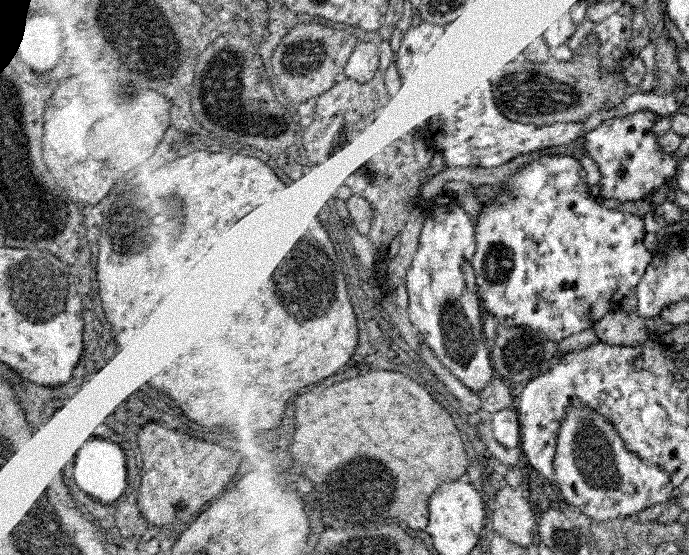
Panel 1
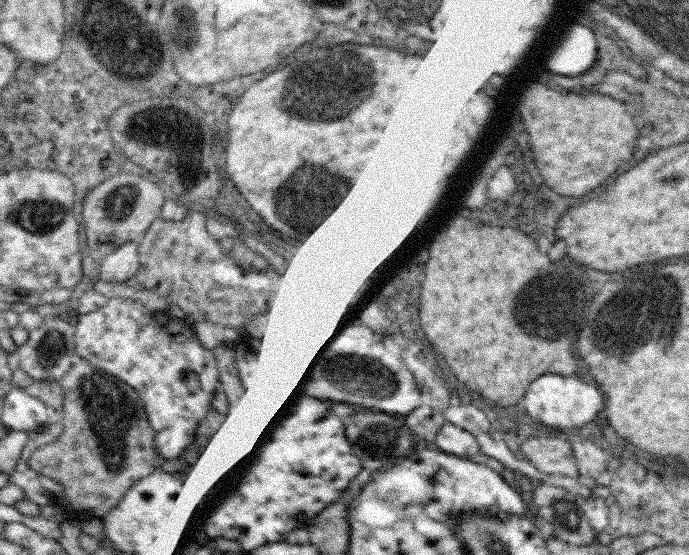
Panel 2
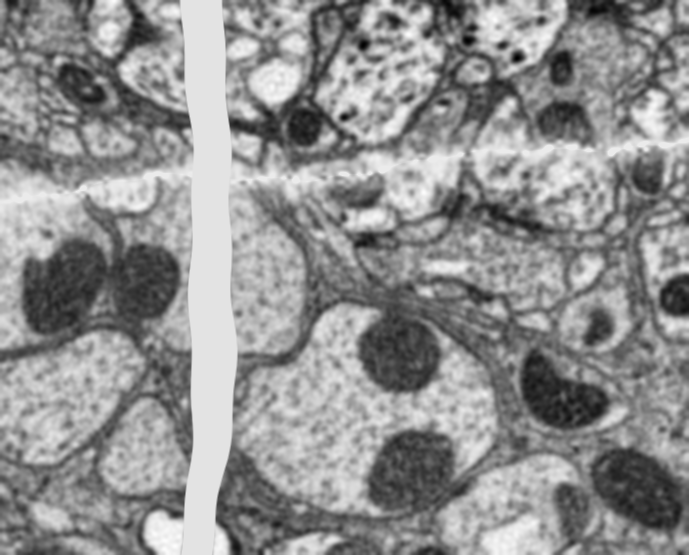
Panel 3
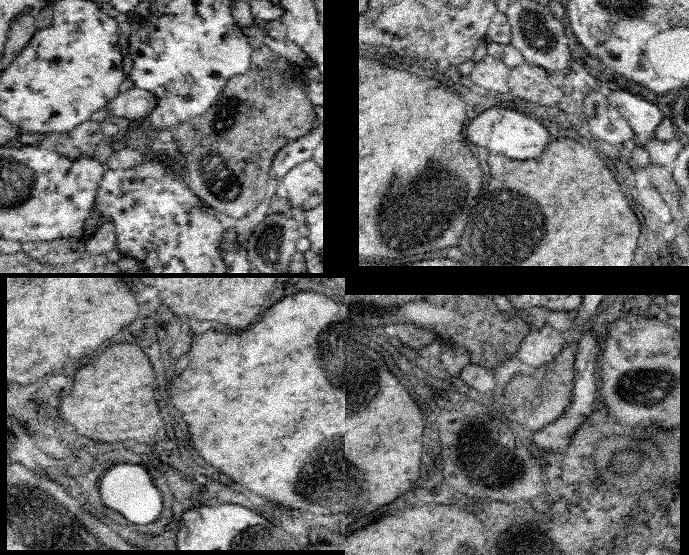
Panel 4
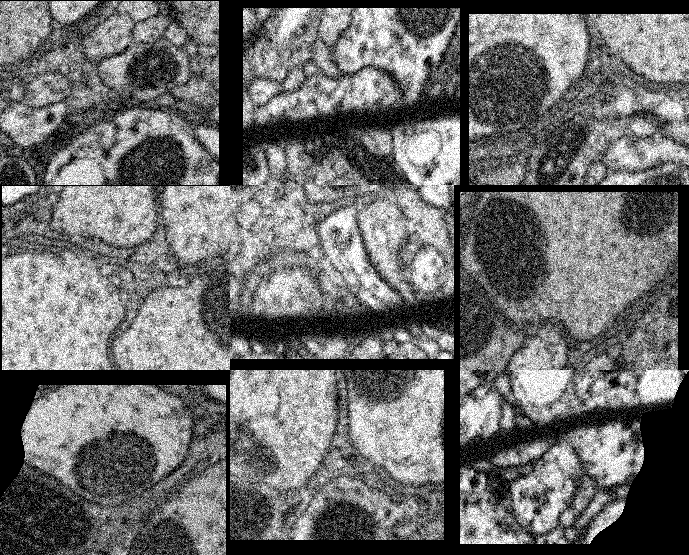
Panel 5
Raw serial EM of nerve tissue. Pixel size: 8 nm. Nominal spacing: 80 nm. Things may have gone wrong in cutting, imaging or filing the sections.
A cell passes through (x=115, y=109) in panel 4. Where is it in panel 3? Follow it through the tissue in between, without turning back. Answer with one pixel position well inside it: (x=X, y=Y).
(x=476, y=71)

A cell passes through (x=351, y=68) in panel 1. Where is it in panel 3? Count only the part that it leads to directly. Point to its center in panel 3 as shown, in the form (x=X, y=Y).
(x=588, y=267)

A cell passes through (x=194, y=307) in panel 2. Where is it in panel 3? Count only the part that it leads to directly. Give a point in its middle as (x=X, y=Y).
(x=529, y=275)

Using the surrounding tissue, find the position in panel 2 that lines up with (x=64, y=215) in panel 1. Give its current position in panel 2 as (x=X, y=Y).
(x=334, y=7)

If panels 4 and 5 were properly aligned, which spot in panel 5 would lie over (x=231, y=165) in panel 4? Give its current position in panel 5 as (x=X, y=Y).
(x=337, y=161)

